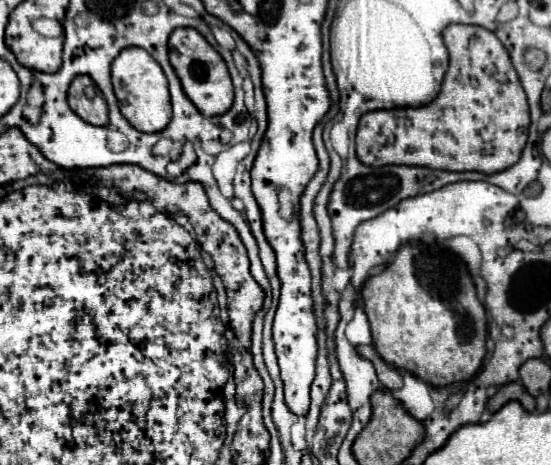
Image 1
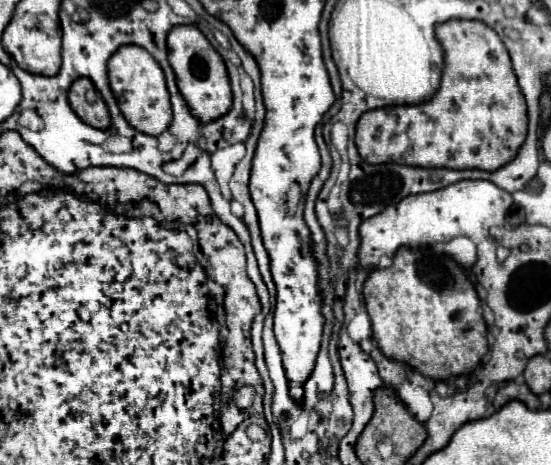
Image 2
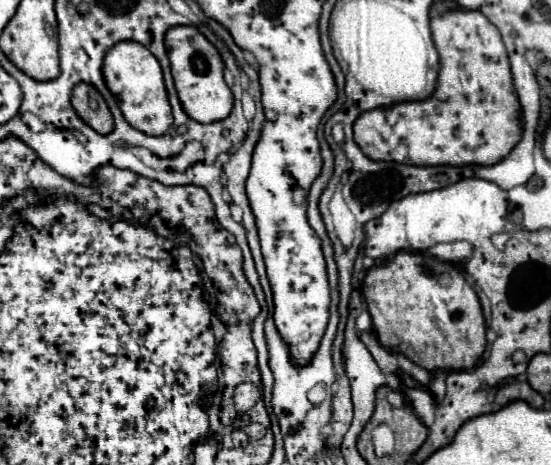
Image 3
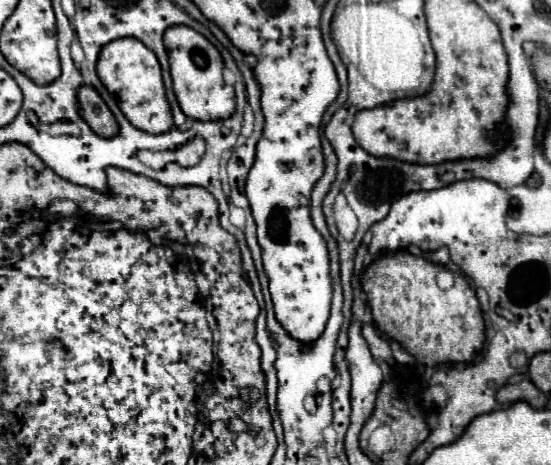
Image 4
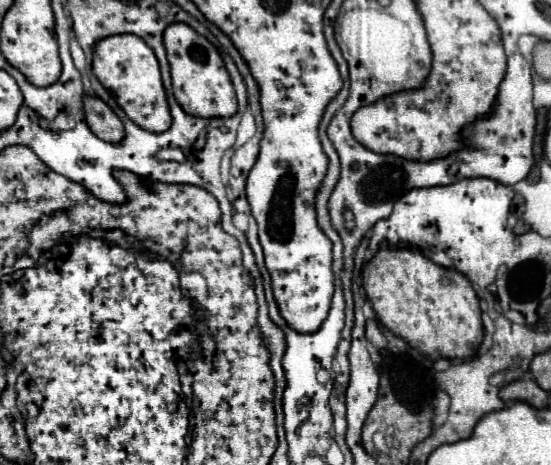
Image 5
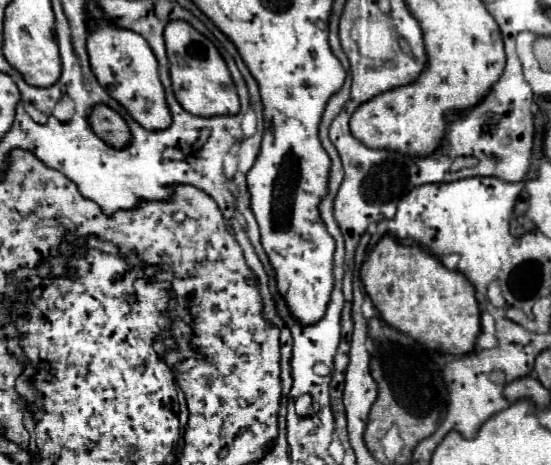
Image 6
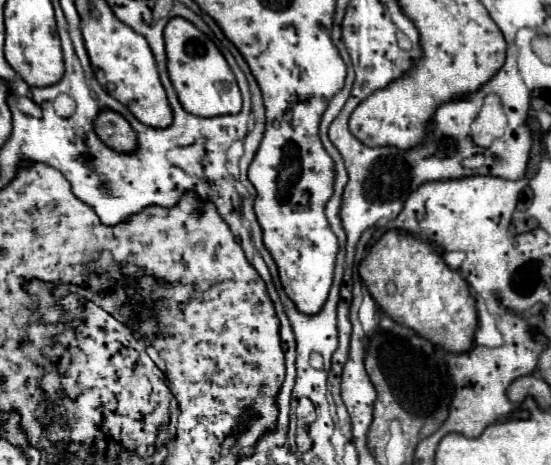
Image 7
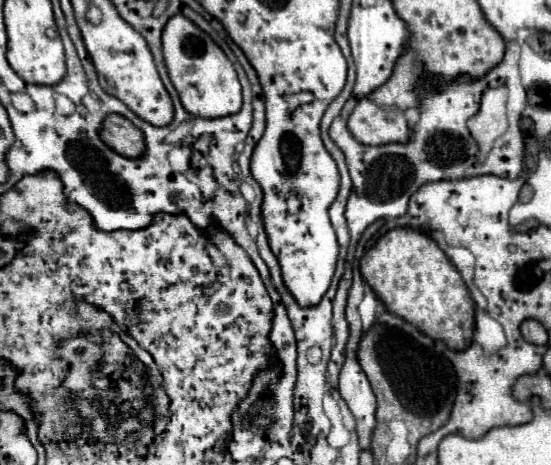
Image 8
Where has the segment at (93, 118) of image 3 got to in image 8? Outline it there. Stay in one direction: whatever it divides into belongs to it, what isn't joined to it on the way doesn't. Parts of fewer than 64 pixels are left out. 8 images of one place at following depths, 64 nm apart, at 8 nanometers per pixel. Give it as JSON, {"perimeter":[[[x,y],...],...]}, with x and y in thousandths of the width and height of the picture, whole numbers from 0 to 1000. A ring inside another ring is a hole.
{"perimeter":[[[203,245],[189,258],[181,297],[218,335],[229,340],[254,340],[265,323],[261,288],[250,280],[236,258],[218,245]]]}

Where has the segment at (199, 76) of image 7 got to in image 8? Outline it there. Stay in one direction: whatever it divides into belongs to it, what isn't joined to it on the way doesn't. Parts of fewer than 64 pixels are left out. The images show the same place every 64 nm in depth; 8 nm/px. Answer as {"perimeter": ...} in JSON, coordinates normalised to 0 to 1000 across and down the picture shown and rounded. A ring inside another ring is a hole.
{"perimeter":[[[319,30],[301,47],[294,65],[294,103],[309,172],[327,202],[330,228],[348,249],[403,254],[428,245],[439,232],[439,194],[425,138],[399,99],[334,30]]]}

